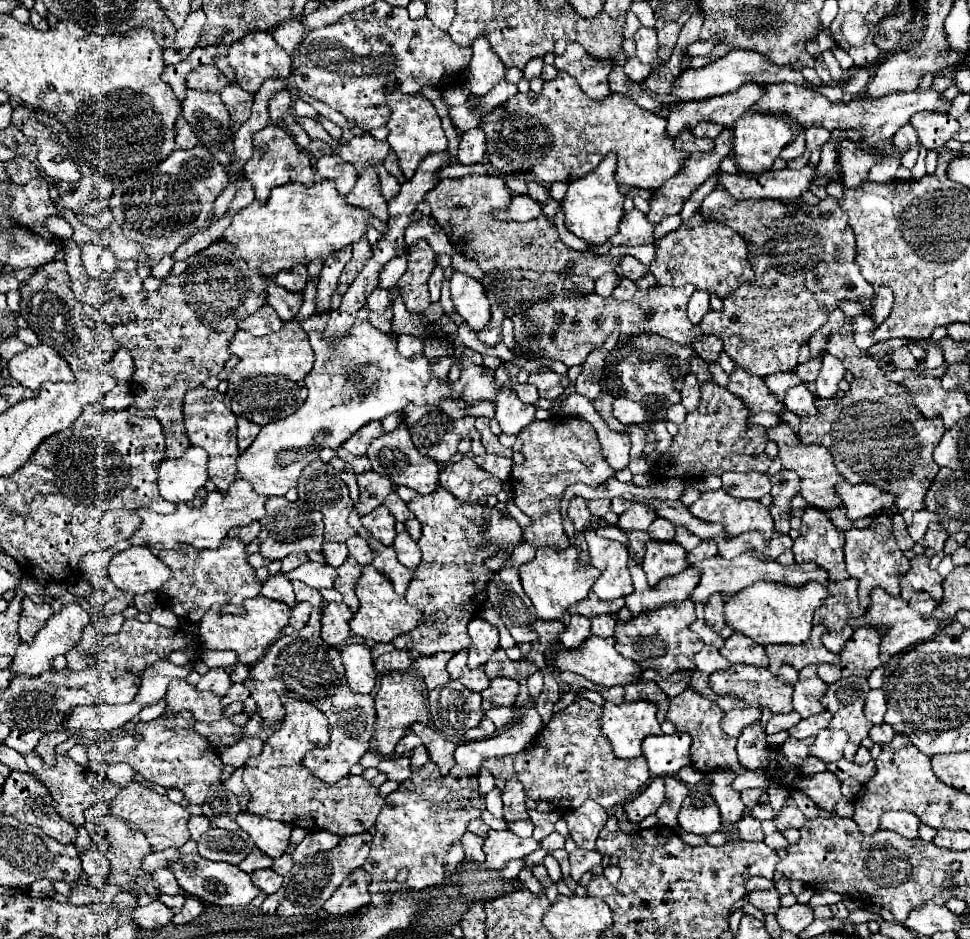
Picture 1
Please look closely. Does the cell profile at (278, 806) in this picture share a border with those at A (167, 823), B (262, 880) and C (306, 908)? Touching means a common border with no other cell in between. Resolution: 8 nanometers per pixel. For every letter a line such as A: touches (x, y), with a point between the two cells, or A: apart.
A: apart
B: apart
C: touches (354, 833)

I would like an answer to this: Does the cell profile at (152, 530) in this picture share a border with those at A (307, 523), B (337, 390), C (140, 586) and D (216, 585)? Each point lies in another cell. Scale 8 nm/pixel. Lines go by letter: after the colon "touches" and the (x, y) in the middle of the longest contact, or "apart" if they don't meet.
A: touches (264, 509)
B: touches (252, 487)
C: touches (147, 548)
D: touches (192, 547)

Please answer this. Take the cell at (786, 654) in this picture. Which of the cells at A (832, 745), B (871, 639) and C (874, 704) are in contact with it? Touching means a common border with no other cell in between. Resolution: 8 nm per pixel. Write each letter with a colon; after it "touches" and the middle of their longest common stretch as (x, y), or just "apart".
A: apart
B: touches (832, 664)
C: apart

